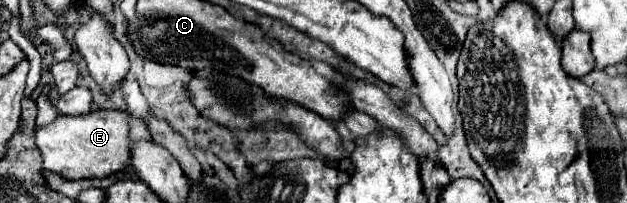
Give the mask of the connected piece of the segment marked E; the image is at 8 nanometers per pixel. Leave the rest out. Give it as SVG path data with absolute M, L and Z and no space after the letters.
M100 109L88 115L60 115L54 123L36 131L36 145L42 151L44 167L60 173L64 179L110 177L130 165L132 143L126 111Z

